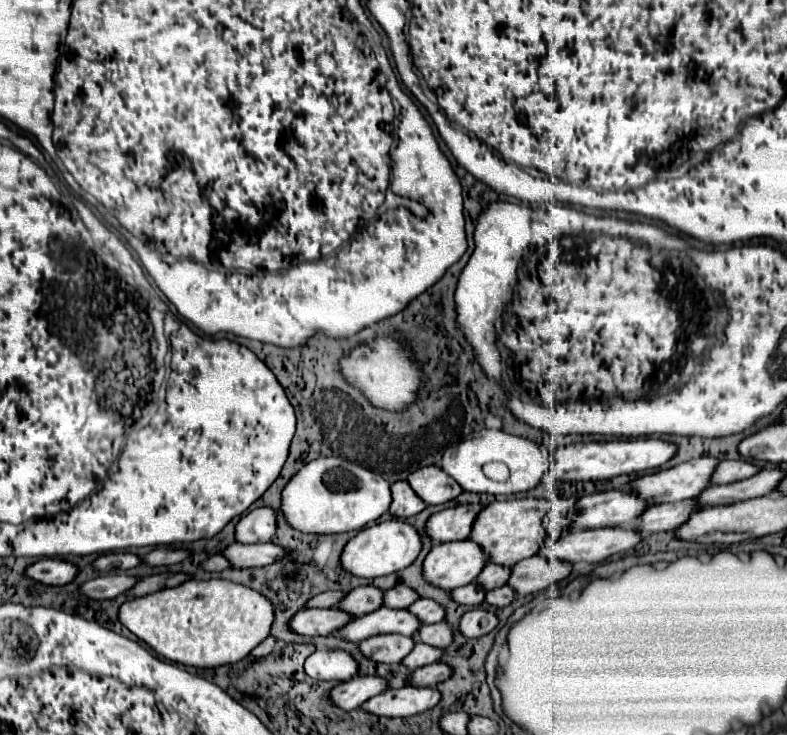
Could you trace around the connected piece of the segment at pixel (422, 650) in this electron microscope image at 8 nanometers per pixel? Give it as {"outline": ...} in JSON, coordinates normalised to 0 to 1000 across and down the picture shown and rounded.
{"outline":[[[529,876],[526,884],[511,901],[521,912],[529,912],[529,909],[536,909],[536,906],[544,906],[544,903],[551,903],[551,901],[559,901],[559,890],[562,887],[564,887],[564,882],[557,882],[557,879]]]}

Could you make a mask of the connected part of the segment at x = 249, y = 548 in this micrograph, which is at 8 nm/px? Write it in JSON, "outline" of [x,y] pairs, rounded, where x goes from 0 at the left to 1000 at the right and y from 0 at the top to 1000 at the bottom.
{"outline":[[[348,737],[341,740],[295,740],[282,751],[297,773],[323,773],[323,770],[341,770],[353,765],[356,759],[366,756],[366,748],[351,743]]]}

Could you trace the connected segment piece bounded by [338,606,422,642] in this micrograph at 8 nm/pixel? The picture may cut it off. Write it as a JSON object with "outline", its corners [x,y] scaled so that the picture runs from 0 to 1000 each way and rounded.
{"outline":[[[485,824],[478,833],[447,844],[442,852],[429,857],[429,863],[447,873],[460,873],[463,868],[478,863],[513,863],[524,868],[534,852],[536,846],[529,846],[518,830],[498,830]]]}

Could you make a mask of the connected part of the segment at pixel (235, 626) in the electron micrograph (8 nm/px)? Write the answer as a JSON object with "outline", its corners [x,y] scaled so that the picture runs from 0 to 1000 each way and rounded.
{"outline":[[[239,789],[224,800],[208,800],[188,811],[178,811],[163,816],[152,824],[152,846],[183,871],[193,884],[226,903],[249,906],[249,909],[274,909],[285,903],[305,901],[307,895],[318,893],[318,887],[343,865],[348,849],[348,822],[335,814],[335,808],[305,797],[290,789]]]}

